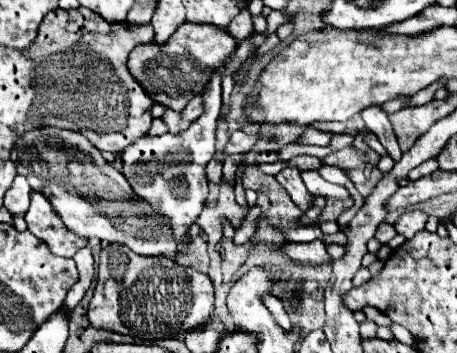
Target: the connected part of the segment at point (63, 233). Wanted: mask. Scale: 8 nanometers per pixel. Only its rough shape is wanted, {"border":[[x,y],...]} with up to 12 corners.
{"border":[[32,193],[24,219],[60,257],[72,257],[86,239],[64,229],[46,197]]}

